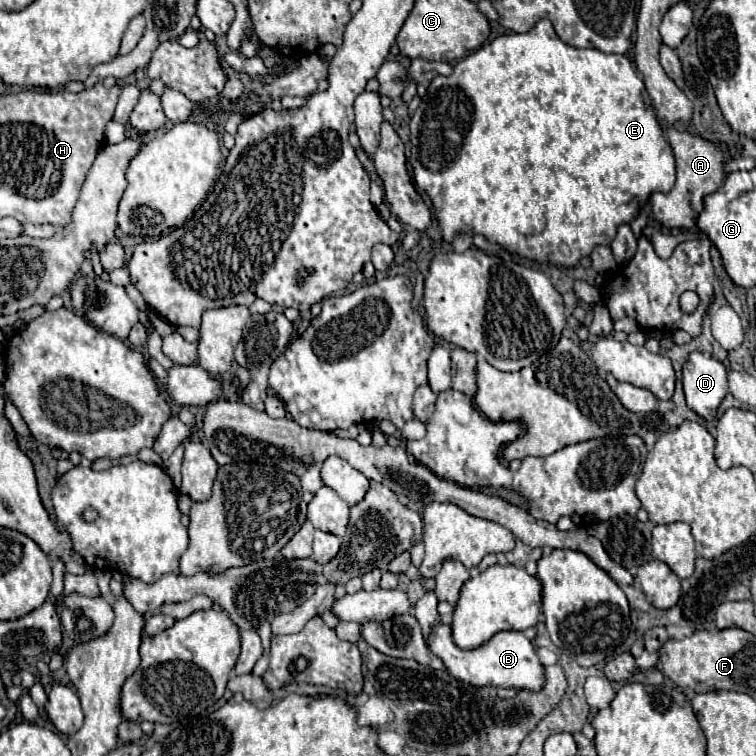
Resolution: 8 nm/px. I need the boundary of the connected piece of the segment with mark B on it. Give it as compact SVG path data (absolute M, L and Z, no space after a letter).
M441 620L435 624L429 640L429 652L443 660L447 672L457 680L471 684L471 686L503 686L503 688L527 688L527 690L541 690L545 684L543 666L539 656L535 654L535 646L523 632L497 632L485 644L473 650L461 650L451 636L451 622Z

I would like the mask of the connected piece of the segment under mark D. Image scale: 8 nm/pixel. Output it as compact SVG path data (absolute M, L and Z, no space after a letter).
M699 356L699 360L685 362L683 366L683 390L687 406L703 416L707 422L715 420L717 408L727 396L727 370L711 358Z

